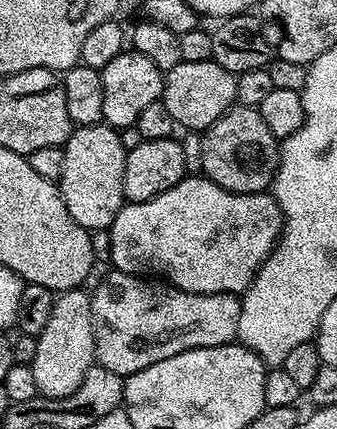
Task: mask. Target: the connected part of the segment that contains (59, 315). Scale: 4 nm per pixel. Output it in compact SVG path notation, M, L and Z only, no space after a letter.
M85 289L62 291L53 300L51 318L43 325L43 333L37 335L35 357L31 364L37 394L55 397L68 397L83 385L83 377L95 365L95 333L91 317L90 292Z

